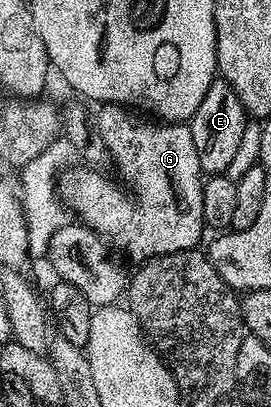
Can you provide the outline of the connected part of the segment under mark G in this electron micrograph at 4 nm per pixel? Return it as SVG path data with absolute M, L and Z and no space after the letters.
M123 106L112 107L110 112L111 116L103 116L100 120L98 117L97 132L106 144L113 164L115 160L116 170L123 175L123 180L131 191L131 197L127 197L125 189L118 188L111 180L106 180L102 176L102 171L92 170L87 166L75 169L72 167L66 173L68 176L64 175L61 180L61 200L68 213L78 223L102 236L116 253L124 252L129 259L135 260L134 262L198 249L199 239L202 238L203 232L205 233L201 214L201 194L205 175L198 165L197 151L193 146L193 137L188 125L183 122L156 122Z

